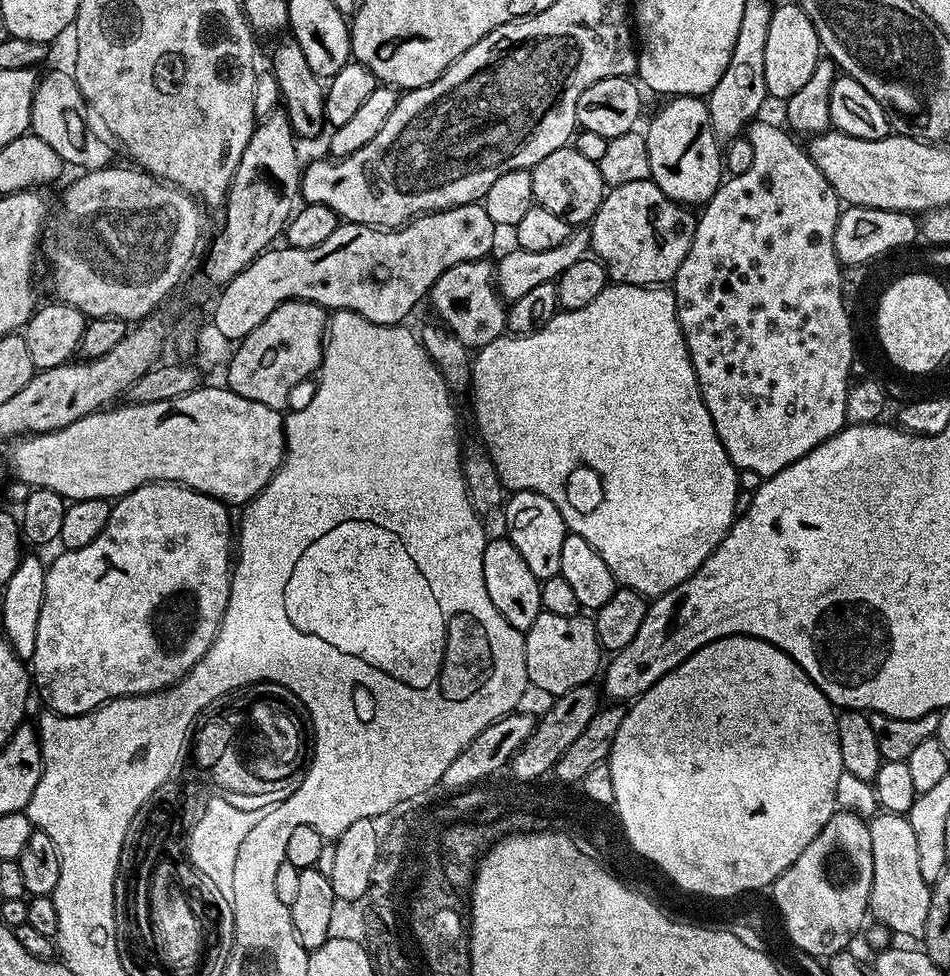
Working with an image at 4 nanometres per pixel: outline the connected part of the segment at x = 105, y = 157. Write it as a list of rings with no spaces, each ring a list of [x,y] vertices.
[[[56,68],[45,76],[43,73],[37,79],[34,102],[30,106],[31,135],[48,143],[58,153],[58,158],[64,160],[65,165],[72,167],[73,164],[74,167],[80,168],[76,170],[107,168],[113,163],[113,145],[103,135],[95,136],[88,129],[88,120],[84,117],[84,112],[86,113],[86,105],[71,71],[64,69],[63,72],[62,69]]]

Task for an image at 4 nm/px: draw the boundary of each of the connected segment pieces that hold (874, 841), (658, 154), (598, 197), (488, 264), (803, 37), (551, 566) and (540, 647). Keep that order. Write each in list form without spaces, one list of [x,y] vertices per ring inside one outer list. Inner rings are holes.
[[[877,811],[876,815],[868,820],[868,829],[870,846],[874,850],[874,878],[868,899],[871,919],[875,923],[885,924],[897,937],[923,937],[932,889],[926,878],[922,878],[918,863],[918,845],[907,815]]]
[[[673,96],[664,103],[668,104],[662,105],[653,114],[648,128],[643,129],[646,154],[650,154],[650,179],[656,183],[658,190],[662,190],[662,194],[666,194],[666,198],[685,206],[703,206],[720,189],[725,175],[722,145],[712,129],[708,105],[698,96]]]
[[[565,146],[546,154],[542,162],[530,169],[534,182],[534,201],[539,207],[558,214],[569,226],[584,226],[591,221],[592,215],[604,201],[606,185],[597,161],[578,154],[575,146]]]
[[[491,259],[471,260],[470,262],[458,262],[458,266],[450,266],[438,282],[434,282],[430,293],[432,308],[436,311],[435,319],[443,324],[460,339],[469,350],[479,350],[490,342],[494,342],[499,336],[505,335],[508,326],[508,314],[505,301],[502,299],[494,279],[494,264]]]
[[[799,3],[784,4],[772,12],[768,29],[764,32],[762,55],[766,62],[766,90],[769,97],[777,96],[786,102],[814,74],[814,66],[822,58],[820,39],[814,30],[814,22],[800,8]]]
[[[535,490],[516,492],[512,497],[507,497],[503,512],[504,528],[508,531],[505,532],[506,539],[518,549],[518,554],[522,554],[526,567],[532,571],[534,578],[543,582],[560,575],[562,542],[570,533],[558,510],[556,500]]]
[[[541,611],[534,626],[524,633],[524,657],[529,685],[541,688],[555,698],[566,694],[574,686],[595,681],[602,668],[602,649],[598,642],[596,625],[587,615],[563,616]]]

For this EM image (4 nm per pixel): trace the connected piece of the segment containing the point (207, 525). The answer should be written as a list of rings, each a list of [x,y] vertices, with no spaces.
[[[143,484],[141,488],[135,488],[133,492],[127,492],[125,496],[119,497],[112,504],[112,513],[106,522],[106,526],[102,530],[102,534],[98,534],[98,538],[94,538],[94,542],[90,542],[90,546],[82,546],[81,548],[73,548],[71,550],[61,551],[61,556],[57,558],[53,564],[47,565],[48,573],[46,574],[46,594],[42,598],[42,614],[38,614],[38,642],[34,642],[34,654],[30,661],[30,676],[34,681],[34,688],[40,691],[42,699],[48,703],[47,707],[55,712],[57,716],[86,716],[88,713],[99,708],[101,704],[106,704],[110,700],[118,700],[121,696],[144,696],[147,692],[163,692],[165,688],[171,688],[188,671],[193,668],[200,659],[206,654],[206,650],[210,650],[210,646],[216,640],[218,630],[222,626],[222,618],[226,614],[226,602],[230,598],[230,586],[232,585],[232,577],[230,575],[230,556],[228,560],[228,547],[234,544],[234,520],[228,517],[230,512],[229,505],[222,503],[221,500],[215,500],[212,496],[207,496],[201,492],[195,492],[192,488],[187,488],[185,484]]]

